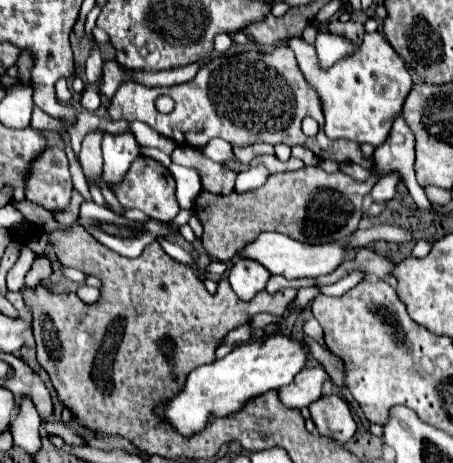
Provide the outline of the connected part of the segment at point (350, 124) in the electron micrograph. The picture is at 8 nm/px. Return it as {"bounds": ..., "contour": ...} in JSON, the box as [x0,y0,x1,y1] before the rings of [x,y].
{"bounds":[289,32,413,148],"contour":[[[379,32],[365,34],[361,48],[351,58],[337,62],[329,70],[321,70],[317,66],[315,46],[307,44],[303,38],[291,38],[289,48],[295,52],[307,82],[321,96],[327,138],[347,138],[357,144],[371,144],[373,148],[387,140],[393,120],[401,116],[403,104],[413,86],[413,78],[407,64]]]}

